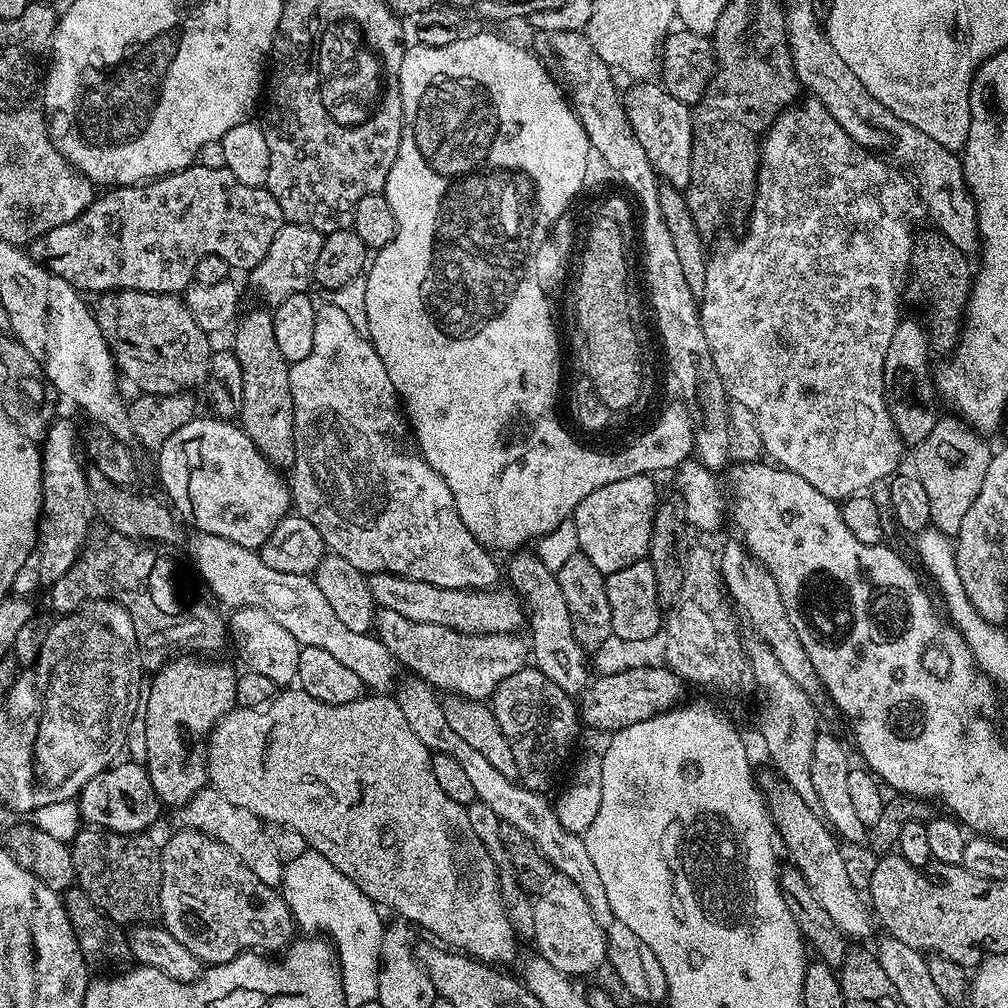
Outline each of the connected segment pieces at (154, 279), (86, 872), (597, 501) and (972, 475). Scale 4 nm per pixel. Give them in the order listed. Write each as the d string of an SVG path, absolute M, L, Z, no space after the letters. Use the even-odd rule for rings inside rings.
M200 163L142 184L109 187L105 191L108 193L97 195L91 206L78 214L78 218L62 226L54 226L54 230L31 241L30 255L43 268L58 274L58 278L66 278L66 282L84 294L120 292L124 288L180 294L193 283L195 266L204 255L218 255L232 270L256 268L258 262L266 258L270 242L274 242L278 230L286 222L282 206L278 206L267 187L246 186L234 178L230 169L223 166L211 168Z
M86 826L79 829L70 843L77 887L121 926L143 923L140 921L153 916L160 906L160 848L150 837L145 833L111 832Z
M645 474L610 482L582 498L577 506L574 521L579 551L590 558L600 572L617 572L622 566L630 566L648 556L652 519L658 505L656 484L652 480L655 479Z
M939 417L930 434L915 447L913 475L925 487L926 498L930 503L931 525L950 537L955 537L960 532L962 521L966 516L970 505L978 496L982 488L982 481L986 478L987 467L990 466L990 458L993 449L989 447L979 433L969 428L959 417ZM946 514L948 526L944 526L940 520Z

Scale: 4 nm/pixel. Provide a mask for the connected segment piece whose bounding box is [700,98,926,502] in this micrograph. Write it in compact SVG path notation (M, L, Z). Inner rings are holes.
M804 98L799 101L798 106L793 106L784 109L783 112L777 116L776 121L768 127L767 132L763 133L762 141L759 145L758 151L760 153L760 163L758 165L758 179L754 189L754 199L751 201L750 206L760 206L760 210L764 210L766 214L760 214L760 216L766 216L766 254L760 254L764 258L760 258L760 264L764 266L764 272L756 274L756 296L754 298L754 310L750 314L754 316L748 316L748 318L732 318L730 324L714 324L714 322L706 322L706 324L700 324L702 326L702 334L706 334L706 342L710 346L710 354L714 358L714 366L718 366L718 374L722 378L722 386L728 392L729 401L746 406L746 410L750 410L750 414L754 418L756 423L756 429L758 434L762 438L762 446L769 461L775 462L779 467L785 468L786 471L793 471L794 474L801 475L806 481L810 482L811 486L826 496L829 500L835 502L843 502L850 496L857 494L864 494L869 491L868 487L871 484L876 484L887 481L889 477L897 471L896 468L900 464L900 459L904 456L906 451L906 445L904 439L898 434L898 430L894 426L894 422L890 418L890 410L888 404L884 400L884 363L886 362L886 350L890 346L890 338L894 338L894 330L897 324L902 319L902 313L900 313L900 283L905 283L906 277L910 272L910 265L912 263L912 246L914 243L914 231L912 232L912 224L916 224L921 219L925 219L926 213L924 211L924 203L920 200L920 193L916 191L916 185L911 179L895 163L889 162L883 155L869 152L868 149L863 148L858 142L854 142L854 138L850 138L850 134L846 134L846 130L842 130L842 126L838 126L833 109L824 105L821 100L815 98Z

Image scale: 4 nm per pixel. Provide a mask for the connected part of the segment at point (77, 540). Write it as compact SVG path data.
M53 419L48 425L48 432L44 436L39 453L42 478L40 527L36 545L30 550L26 562L16 575L17 589L36 588L39 584L44 590L51 589L52 584L58 582L58 578L62 578L62 574L66 574L66 570L70 570L70 566L78 558L80 549L84 546L84 539L88 537L88 529L94 524L93 495L88 488L85 465L80 465L82 452L78 447L75 422Z

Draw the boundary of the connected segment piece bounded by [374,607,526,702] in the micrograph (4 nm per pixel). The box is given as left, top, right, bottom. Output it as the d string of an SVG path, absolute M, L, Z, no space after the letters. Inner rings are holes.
M377 607L376 619L374 621L374 632L386 650L396 661L397 665L409 668L413 677L422 679L433 689L441 690L448 694L467 696L469 700L487 701L492 691L502 682L502 678L510 678L519 668L526 664L526 644L519 639L519 635L513 633L460 633L454 628L442 625L434 625L430 622L411 621L394 610L386 610Z

